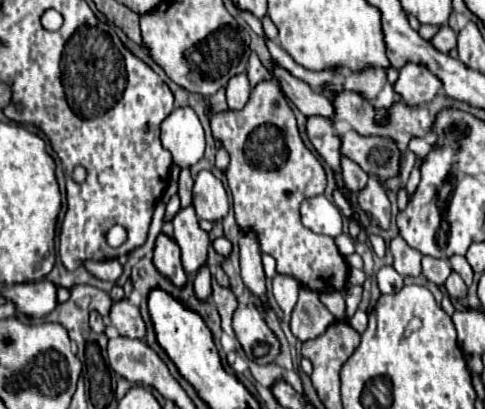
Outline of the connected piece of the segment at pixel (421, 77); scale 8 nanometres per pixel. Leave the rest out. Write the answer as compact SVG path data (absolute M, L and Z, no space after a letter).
M407 63L397 73L399 77L393 83L393 91L401 95L401 99L407 105L419 105L431 101L441 89L441 81L423 65Z

